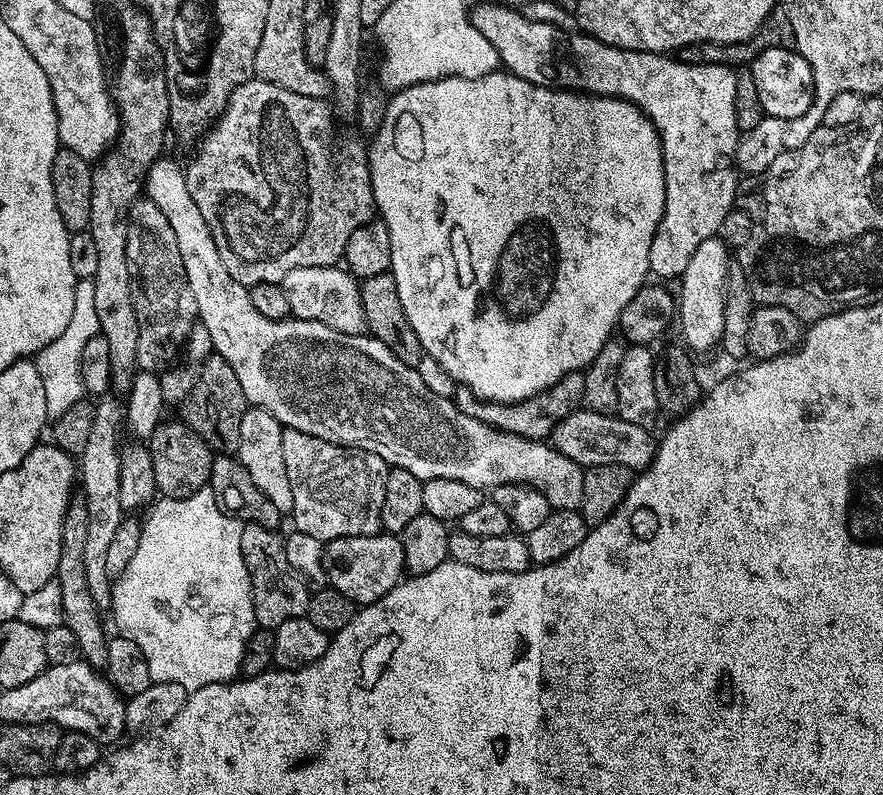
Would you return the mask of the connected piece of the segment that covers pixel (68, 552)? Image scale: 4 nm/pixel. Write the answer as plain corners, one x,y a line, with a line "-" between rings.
82,502
69,503
66,518
62,526
62,554
58,560
58,570
54,580
62,586
62,608
64,624
74,632
80,647
80,655
84,663
91,668
104,670
107,666
107,646
109,633
104,633
104,624
100,621
101,609
97,608
90,594
90,586
86,586
86,526
88,511

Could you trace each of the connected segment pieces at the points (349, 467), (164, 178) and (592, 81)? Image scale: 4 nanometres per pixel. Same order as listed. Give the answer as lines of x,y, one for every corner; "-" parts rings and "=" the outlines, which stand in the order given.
284,428
282,459
286,461
286,474
290,474
290,490
294,490
294,506
290,513
295,531
310,534
325,542
347,536
374,536
381,531
383,494
389,466
377,454
360,447
331,444
302,430
=
167,156
158,158
152,167
149,168
144,182
147,197
157,203
162,209
162,214
171,220
174,236
178,239
178,250
183,262
183,268
192,264
200,264
200,268
223,268
221,256
218,254
216,243
213,240
212,231
206,226
205,218
201,210
194,205
194,200
190,197
190,192
185,184
183,167
180,167
=
587,35
582,36
574,41
574,54
582,54
582,62
586,66
586,70
581,72
583,79
578,88
587,90
589,93
598,96
615,96
622,100
628,100
631,104
639,107
640,111
651,120
656,133
660,136
660,149
664,155
664,177
666,178
666,202
664,203
664,213
660,219
658,230
654,234
654,238
650,242
650,258
648,259
648,271
654,277
656,276
676,276
683,277
686,266
690,262
690,258
694,254
694,250
698,250
698,246
702,242
706,242
706,238
717,235
724,224
724,219
728,216
728,211
732,208
732,203
738,200
738,184
736,188
737,169
734,167
734,157
736,154
736,143
740,141
741,133
736,127
736,77
735,71
731,72
724,64
687,64
684,60
672,60
671,55
661,54
658,52
635,52
634,50
626,50
625,48
609,48
603,44
601,40
594,40

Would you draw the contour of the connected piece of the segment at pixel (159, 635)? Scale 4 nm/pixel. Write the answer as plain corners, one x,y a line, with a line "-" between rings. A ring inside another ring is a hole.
205,486
194,494
190,494
181,500
169,500
160,498
151,505
148,521
143,521
138,538
138,548
130,559
120,576
115,577
112,588
112,606
110,615
116,619
119,635
133,639
139,649
146,656
146,663
150,668
150,678
153,682
174,682
182,686
189,694
196,692
202,686
211,684
226,684
241,675
240,663
244,657
244,651
248,645
248,639
255,636
258,631
256,615
254,614
254,602
252,601
252,583
250,574
246,570
246,562
242,558
242,524
232,516
227,516
216,504
216,499
211,487

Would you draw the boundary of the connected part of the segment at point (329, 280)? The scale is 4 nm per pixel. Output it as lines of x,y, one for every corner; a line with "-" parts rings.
302,266
298,270
290,270
284,276
282,287
286,294
286,302
290,302
290,313
301,322
312,322
317,320
317,325
333,332
339,332
341,337
365,335
368,332
368,323
362,310
360,298
360,285
351,272
340,266
323,268
322,266

